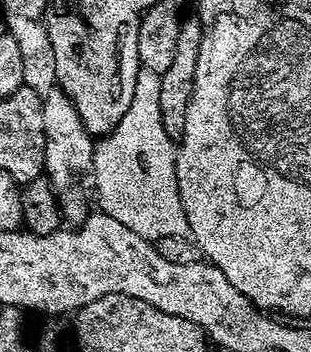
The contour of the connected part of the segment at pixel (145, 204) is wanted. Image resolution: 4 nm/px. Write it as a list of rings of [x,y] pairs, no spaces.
[[[150,106],[146,116],[139,112],[129,116],[118,136],[119,139],[114,137],[112,143],[98,141],[94,146],[96,201],[102,204],[99,205],[101,212],[124,223],[124,227],[136,231],[136,235],[151,243],[187,236],[190,224],[178,190],[180,157],[174,154],[175,138],[173,141],[169,131],[162,126],[157,106]]]

